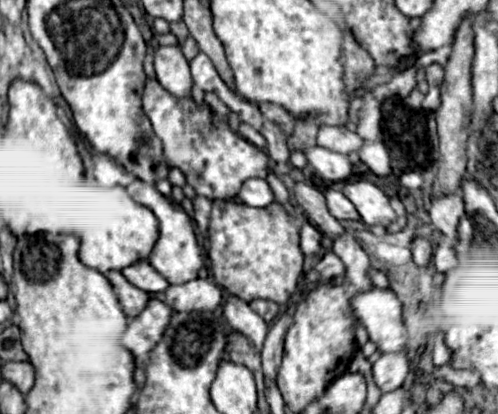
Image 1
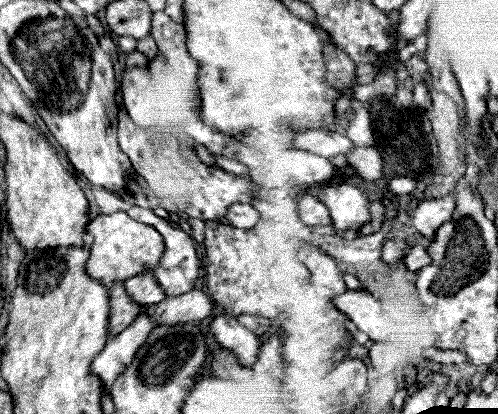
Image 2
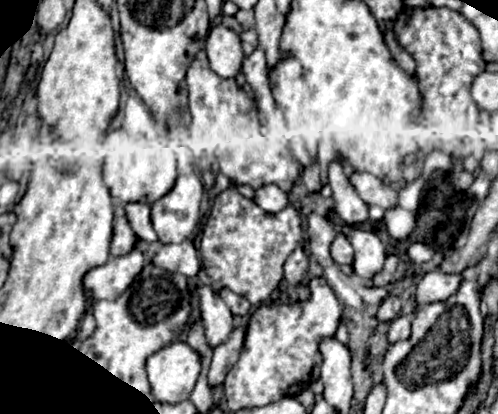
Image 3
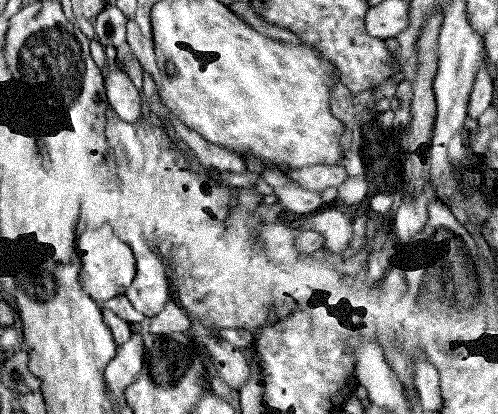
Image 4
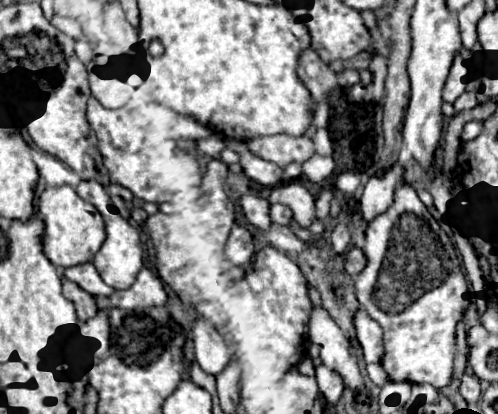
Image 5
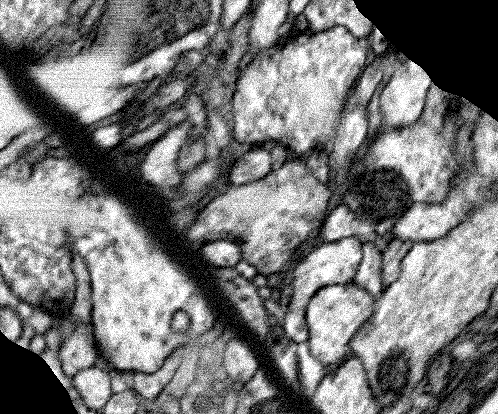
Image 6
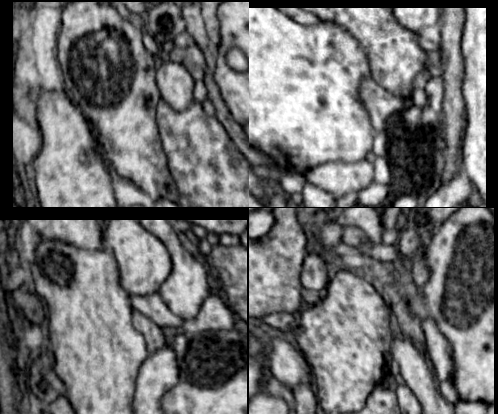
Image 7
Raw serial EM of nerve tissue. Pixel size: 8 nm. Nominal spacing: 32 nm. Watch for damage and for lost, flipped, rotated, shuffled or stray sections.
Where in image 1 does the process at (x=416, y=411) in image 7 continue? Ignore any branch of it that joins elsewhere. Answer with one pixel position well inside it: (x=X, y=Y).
(x=391, y=369)

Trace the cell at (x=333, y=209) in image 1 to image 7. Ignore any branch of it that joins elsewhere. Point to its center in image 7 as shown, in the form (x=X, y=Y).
(x=354, y=237)

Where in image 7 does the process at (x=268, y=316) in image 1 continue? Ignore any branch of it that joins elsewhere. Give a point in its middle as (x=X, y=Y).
(x=280, y=320)

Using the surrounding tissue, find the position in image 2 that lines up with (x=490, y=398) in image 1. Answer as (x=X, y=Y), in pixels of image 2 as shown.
(x=478, y=372)

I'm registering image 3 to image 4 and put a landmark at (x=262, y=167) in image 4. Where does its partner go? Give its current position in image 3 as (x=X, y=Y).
(x=329, y=155)

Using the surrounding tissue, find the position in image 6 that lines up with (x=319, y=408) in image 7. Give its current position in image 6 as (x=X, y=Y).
(x=367, y=61)

